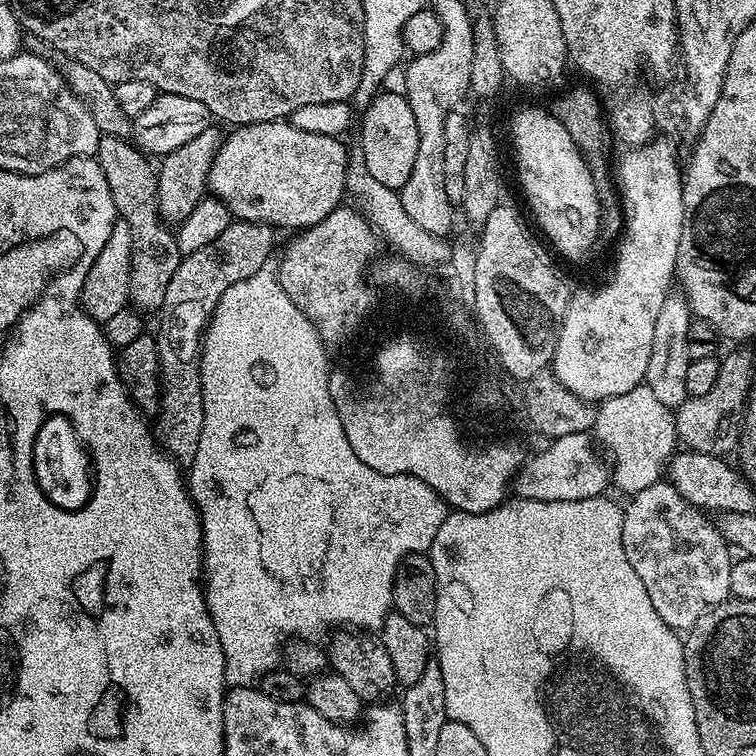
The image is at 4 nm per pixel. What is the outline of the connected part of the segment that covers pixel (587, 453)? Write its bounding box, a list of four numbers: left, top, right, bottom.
[514,433,609,502]

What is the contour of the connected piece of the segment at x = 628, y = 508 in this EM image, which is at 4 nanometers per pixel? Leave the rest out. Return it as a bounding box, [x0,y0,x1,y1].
[622,484,734,629]

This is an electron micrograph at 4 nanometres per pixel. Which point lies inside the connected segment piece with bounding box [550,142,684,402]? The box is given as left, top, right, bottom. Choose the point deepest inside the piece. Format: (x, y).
(603, 347)

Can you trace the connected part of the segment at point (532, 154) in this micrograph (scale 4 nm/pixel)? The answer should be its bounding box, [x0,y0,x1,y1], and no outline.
[512,107,602,260]

